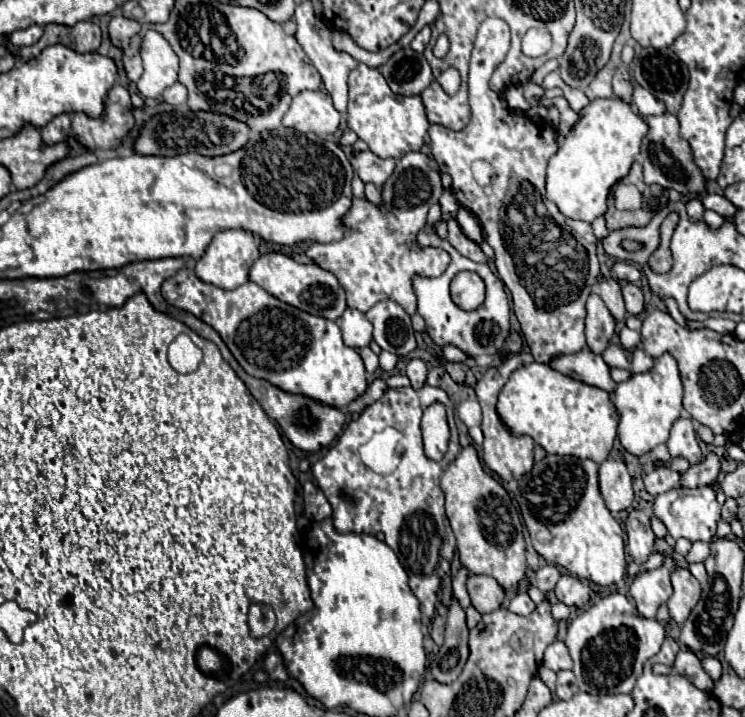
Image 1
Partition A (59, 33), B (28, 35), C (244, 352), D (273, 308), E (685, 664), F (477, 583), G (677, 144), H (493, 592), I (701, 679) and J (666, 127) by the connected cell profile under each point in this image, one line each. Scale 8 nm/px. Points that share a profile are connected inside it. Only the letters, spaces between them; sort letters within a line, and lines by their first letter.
A
B
C D
E I
F H
G J

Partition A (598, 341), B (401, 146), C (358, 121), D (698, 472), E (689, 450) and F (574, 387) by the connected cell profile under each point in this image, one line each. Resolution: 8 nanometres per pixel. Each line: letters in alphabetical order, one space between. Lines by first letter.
A
B C
D
E
F

